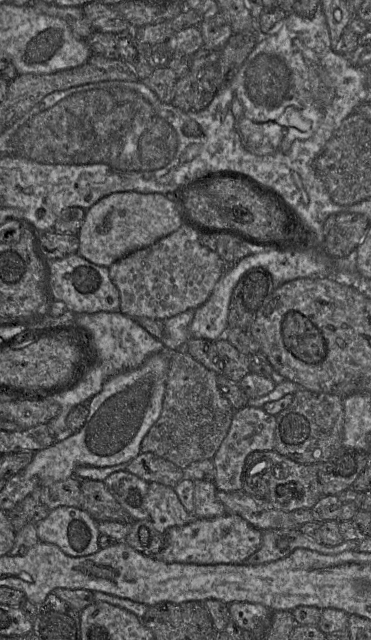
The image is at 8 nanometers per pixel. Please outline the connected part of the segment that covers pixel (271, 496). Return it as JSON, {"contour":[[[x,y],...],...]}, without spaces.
{"contour":[[[275,450],[255,451],[246,457],[243,484],[247,481],[249,467],[253,467],[249,472],[249,478],[255,478],[257,488],[267,487],[268,503],[275,509],[285,512],[294,512],[301,508],[311,509],[323,495],[316,464],[298,463]]]}

